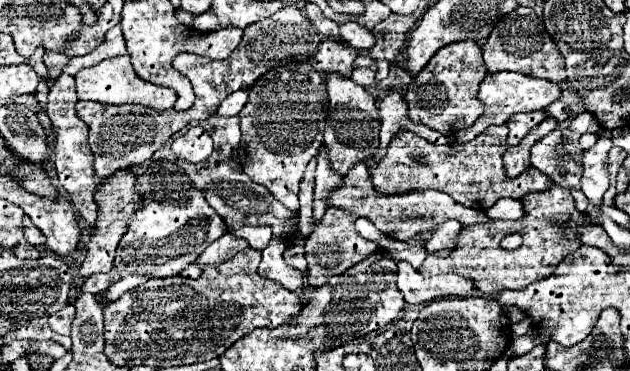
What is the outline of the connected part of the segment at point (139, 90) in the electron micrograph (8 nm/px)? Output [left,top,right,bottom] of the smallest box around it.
[75,55,175,109]

